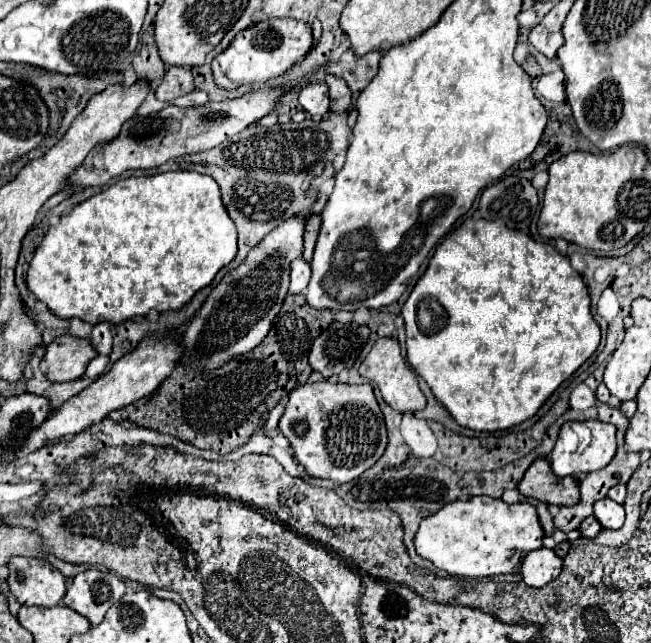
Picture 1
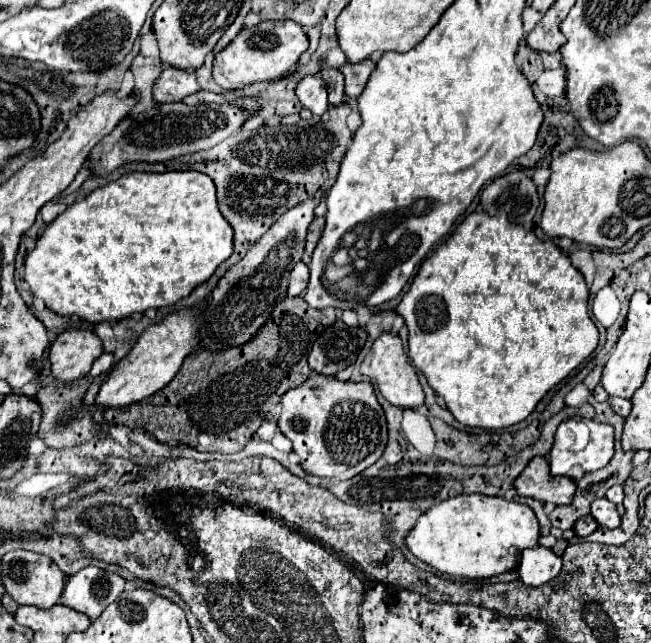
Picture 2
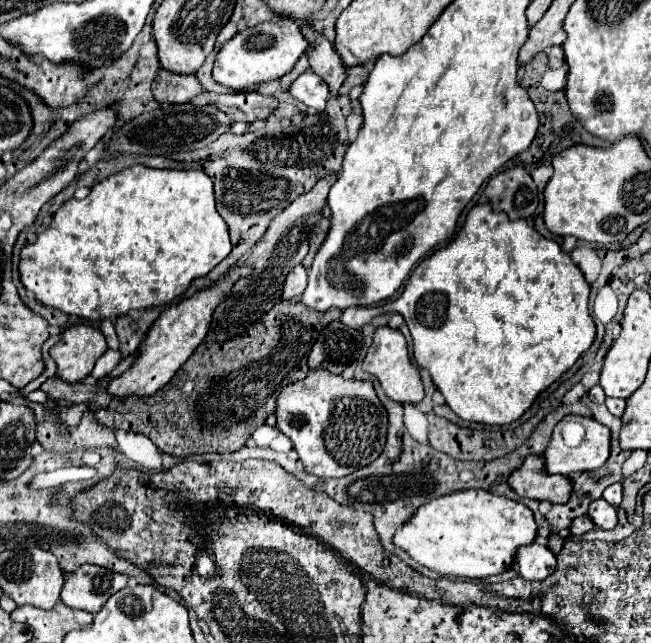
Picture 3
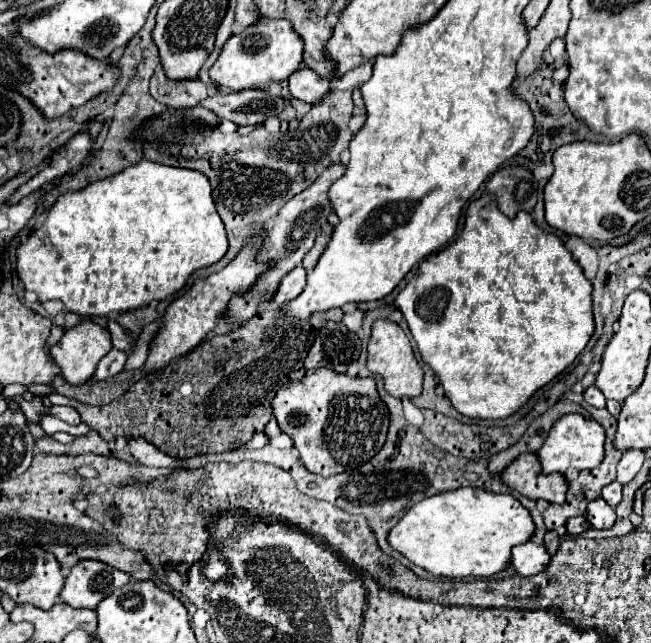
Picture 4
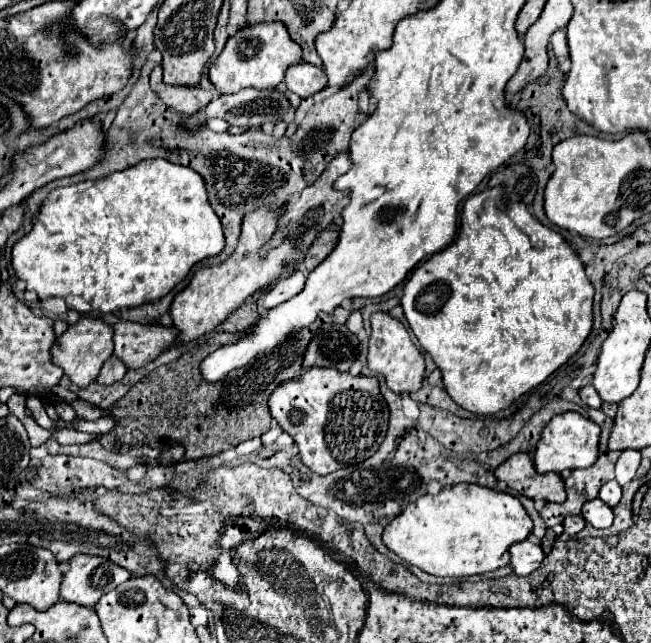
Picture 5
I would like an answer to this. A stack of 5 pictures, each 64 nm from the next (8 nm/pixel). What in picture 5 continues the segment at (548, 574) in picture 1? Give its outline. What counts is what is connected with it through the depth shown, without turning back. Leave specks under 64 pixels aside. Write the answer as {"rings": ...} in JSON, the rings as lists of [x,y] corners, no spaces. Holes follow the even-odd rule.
{"rings":[[[522,540],[510,546],[510,564],[516,576],[532,574],[544,560],[544,552],[540,544],[532,544],[530,540]]]}

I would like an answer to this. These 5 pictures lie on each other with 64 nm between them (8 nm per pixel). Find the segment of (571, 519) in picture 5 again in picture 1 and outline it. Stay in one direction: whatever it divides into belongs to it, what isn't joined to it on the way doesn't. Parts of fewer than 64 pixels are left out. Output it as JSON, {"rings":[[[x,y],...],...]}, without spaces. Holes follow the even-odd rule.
{"rings":[[[588,516],[588,518],[582,520],[582,524],[578,526],[578,530],[580,530],[580,534],[582,534],[584,538],[594,538],[594,536],[598,536],[598,532],[602,530],[602,526],[600,526],[600,522],[598,522],[594,516]]]}

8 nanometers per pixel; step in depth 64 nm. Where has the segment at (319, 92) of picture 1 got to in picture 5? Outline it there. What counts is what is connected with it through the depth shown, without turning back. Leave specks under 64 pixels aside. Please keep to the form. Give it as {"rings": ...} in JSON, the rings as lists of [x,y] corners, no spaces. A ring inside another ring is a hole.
{"rings":[[[298,62],[286,70],[286,88],[300,98],[308,98],[326,88],[326,74],[314,64]]]}

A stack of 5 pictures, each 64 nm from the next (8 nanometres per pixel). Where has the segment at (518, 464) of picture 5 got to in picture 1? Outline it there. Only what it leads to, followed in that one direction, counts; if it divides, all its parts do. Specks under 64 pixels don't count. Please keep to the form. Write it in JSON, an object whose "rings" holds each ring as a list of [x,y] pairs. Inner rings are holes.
{"rings":[[[538,458],[530,464],[522,480],[518,482],[518,492],[528,498],[536,498],[544,504],[558,506],[574,506],[580,500],[578,480],[572,476],[558,478],[554,476],[550,462],[546,458]]]}

